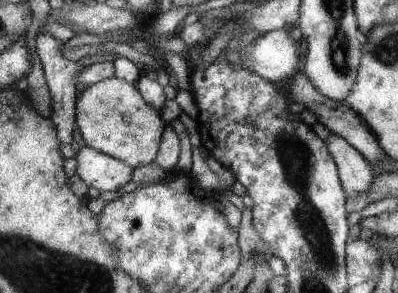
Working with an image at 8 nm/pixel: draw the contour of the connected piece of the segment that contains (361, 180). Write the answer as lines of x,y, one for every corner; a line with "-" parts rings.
333,133
328,140
323,141
335,160
347,197
352,198
359,193
366,194
370,190
372,180
376,178
366,158
344,138

